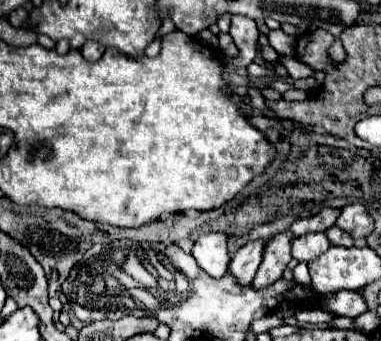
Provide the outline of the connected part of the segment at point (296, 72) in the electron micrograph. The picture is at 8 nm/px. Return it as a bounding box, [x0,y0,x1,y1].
[280,56,314,80]

